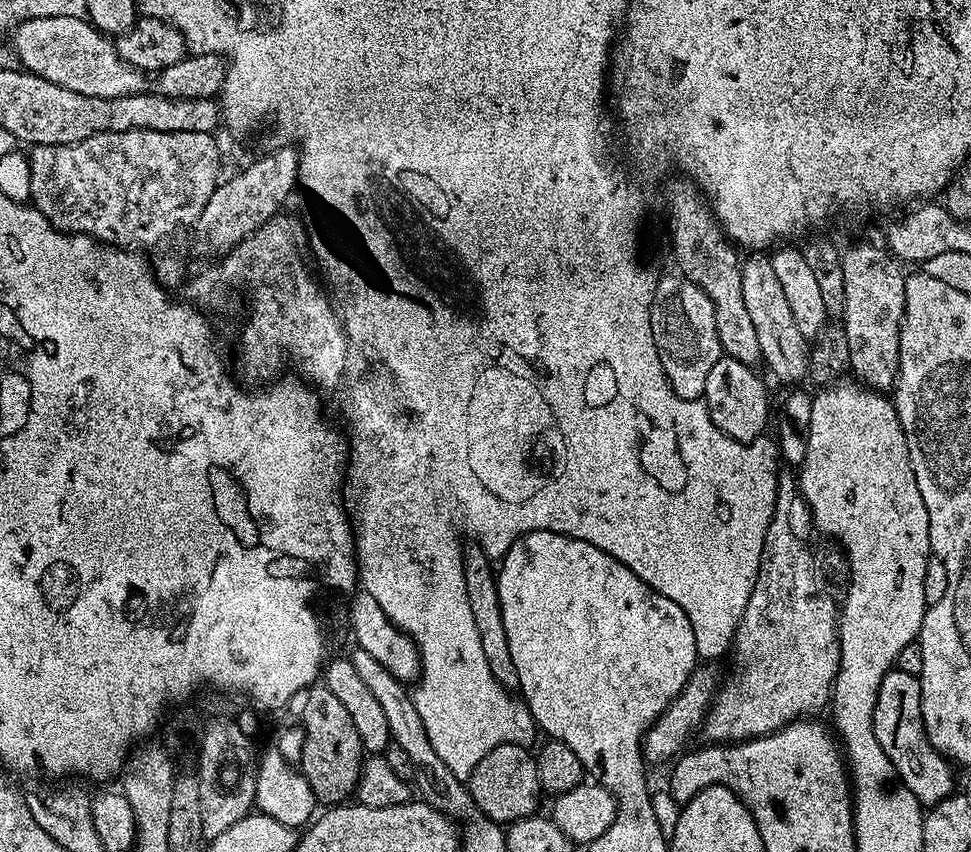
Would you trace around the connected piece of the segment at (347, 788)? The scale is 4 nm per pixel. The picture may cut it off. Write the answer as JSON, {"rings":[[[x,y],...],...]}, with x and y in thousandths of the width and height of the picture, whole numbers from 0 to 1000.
{"rings":[[[322,805],[317,812],[315,833],[308,842],[313,856],[313,870],[307,903],[314,911],[326,940],[334,946],[345,946],[355,942],[366,931],[377,884],[356,829],[344,819],[342,811],[336,805]]]}

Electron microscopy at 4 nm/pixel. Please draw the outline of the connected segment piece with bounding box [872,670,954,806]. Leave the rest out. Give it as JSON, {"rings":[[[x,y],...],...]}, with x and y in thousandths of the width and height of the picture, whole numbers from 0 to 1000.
{"rings":[[[922,786],[913,789],[908,796],[908,805],[904,805],[904,819],[900,829],[900,866],[904,866],[904,876],[912,880],[912,890],[921,899],[927,917],[945,937],[949,946],[959,946],[970,941],[981,933],[981,898],[975,887],[958,871],[952,856],[950,843],[950,819],[947,800],[944,795],[929,791]]]}

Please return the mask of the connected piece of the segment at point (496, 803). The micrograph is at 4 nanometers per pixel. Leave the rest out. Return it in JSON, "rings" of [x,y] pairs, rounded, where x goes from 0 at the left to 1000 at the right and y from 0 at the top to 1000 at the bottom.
{"rings":[[[518,873],[509,876],[492,899],[483,908],[480,917],[482,930],[488,937],[492,951],[498,958],[511,964],[516,969],[522,969],[529,962],[553,957],[558,935],[558,926],[554,918],[554,899],[551,886],[538,873]]]}

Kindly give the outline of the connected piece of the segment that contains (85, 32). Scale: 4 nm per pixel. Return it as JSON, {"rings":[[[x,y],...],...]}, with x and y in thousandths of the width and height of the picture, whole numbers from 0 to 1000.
{"rings":[[[32,19],[30,23],[20,25],[15,33],[12,56],[21,69],[20,79],[26,85],[34,85],[47,92],[47,96],[56,96],[68,106],[97,115],[126,115],[149,107],[149,86],[129,73],[122,63],[118,50],[85,19]]]}

